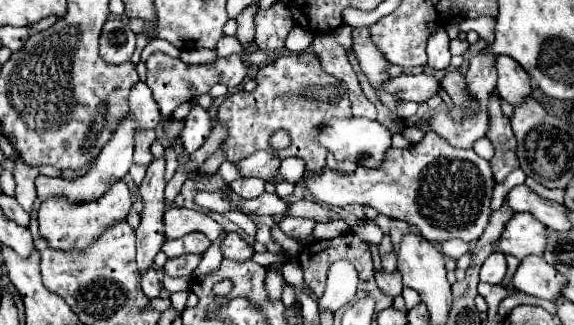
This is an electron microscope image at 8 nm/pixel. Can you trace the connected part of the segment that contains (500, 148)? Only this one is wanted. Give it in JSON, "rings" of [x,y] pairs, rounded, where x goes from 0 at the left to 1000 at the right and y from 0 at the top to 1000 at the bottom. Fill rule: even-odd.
{"rings":[[[862,286],[852,305],[852,366],[855,366],[855,378],[852,378],[848,428],[862,452],[862,483],[855,489],[855,520],[859,520],[862,557],[876,557],[897,514],[904,514],[904,495],[901,495],[901,471],[897,471],[897,415],[894,415],[887,360],[880,360],[873,348],[869,305]]]}

